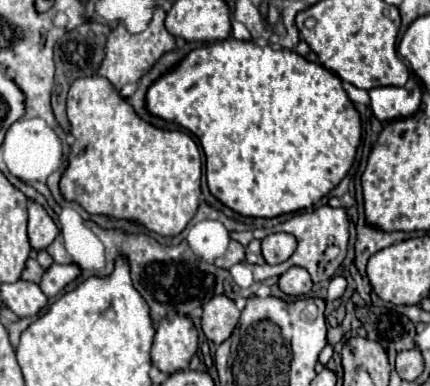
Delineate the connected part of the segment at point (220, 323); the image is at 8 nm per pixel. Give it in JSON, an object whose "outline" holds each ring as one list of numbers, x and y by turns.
{"outline":[[216,295,204,305,202,331,210,341,220,345,234,331,238,317,240,317,240,311,234,305,234,301,228,299,226,295]]}

